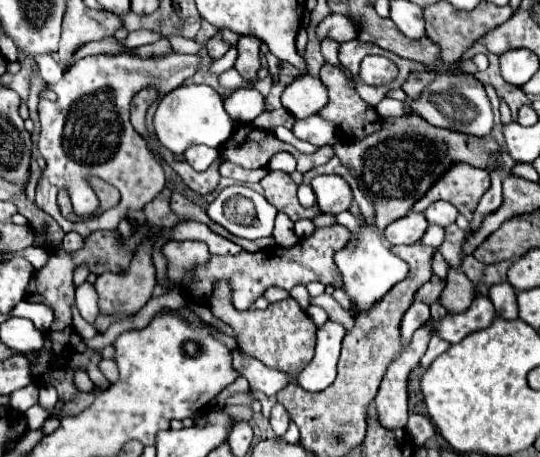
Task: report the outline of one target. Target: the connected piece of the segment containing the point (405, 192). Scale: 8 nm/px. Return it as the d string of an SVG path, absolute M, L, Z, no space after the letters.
M386 117L382 119L382 131L378 135L366 135L358 143L340 141L334 145L336 157L346 165L364 195L372 195L376 217L374 223L384 231L392 221L404 217L410 207L426 195L434 179L454 163L468 163L478 169L496 169L492 155L500 153L502 147L494 139L478 139L462 135L450 129L434 127L424 119L410 117Z

